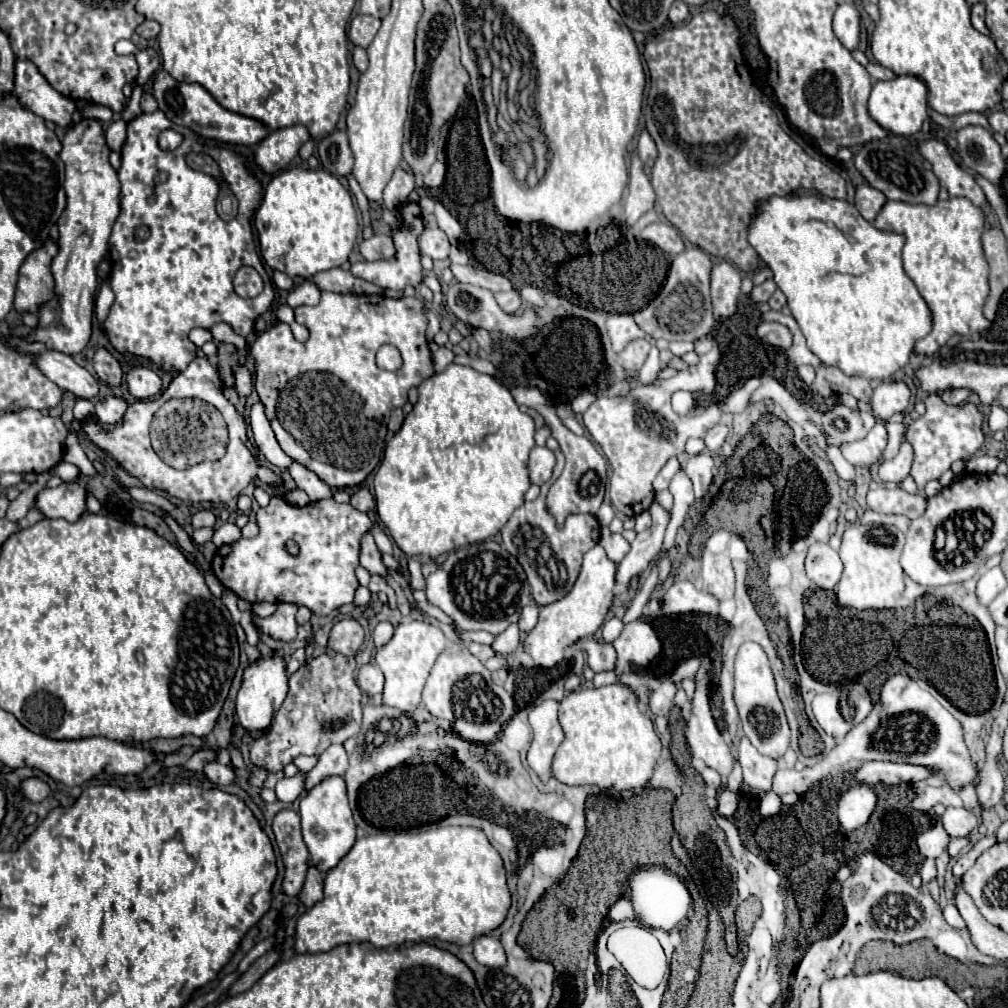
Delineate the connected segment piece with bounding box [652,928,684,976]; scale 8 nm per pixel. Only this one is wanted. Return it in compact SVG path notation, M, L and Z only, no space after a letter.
M653 929L654 936L660 940L660 944L662 944L662 948L664 948L664 952L666 952L666 956L668 956L668 960L670 960L670 976L672 976L672 956L674 956L674 950L680 946L680 944L684 944L682 942L682 932L684 929L678 932L666 932L662 929Z

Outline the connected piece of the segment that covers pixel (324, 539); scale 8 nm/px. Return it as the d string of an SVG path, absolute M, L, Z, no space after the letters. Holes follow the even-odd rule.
M278 494L271 496L266 508L258 510L258 526L260 534L256 538L240 538L234 544L220 546L212 558L212 572L216 568L216 578L222 586L230 588L238 598L256 604L256 602L292 602L296 606L306 606L314 616L328 616L338 610L342 604L350 604L354 600L354 590L358 588L354 568L358 566L360 554L360 538L364 532L372 528L370 518L352 508L350 504L338 504L336 500L320 500L310 502L304 508L286 504ZM294 540L298 544L298 554L292 556L286 550L286 542Z

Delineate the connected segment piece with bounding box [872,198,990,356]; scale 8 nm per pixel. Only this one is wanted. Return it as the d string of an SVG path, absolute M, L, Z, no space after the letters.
M950 198L946 202L938 202L934 206L912 206L906 202L888 200L880 210L880 218L872 222L878 230L896 232L906 238L904 244L904 270L916 284L920 296L930 308L932 314L932 332L914 344L914 352L922 356L936 354L952 334L972 336L974 332L982 332L990 328L990 322L982 314L982 306L988 298L988 264L980 246L980 234L984 232L984 214L978 206L968 202L966 198Z

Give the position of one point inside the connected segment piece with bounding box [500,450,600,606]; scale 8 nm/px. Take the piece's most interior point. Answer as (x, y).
(531, 535)

